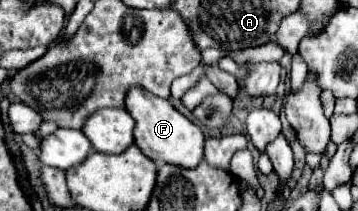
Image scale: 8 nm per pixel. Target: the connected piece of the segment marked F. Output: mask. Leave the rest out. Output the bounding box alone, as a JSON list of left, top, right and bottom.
[127,88,205,168]

